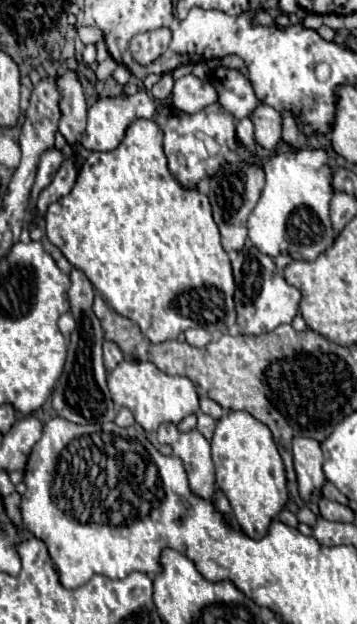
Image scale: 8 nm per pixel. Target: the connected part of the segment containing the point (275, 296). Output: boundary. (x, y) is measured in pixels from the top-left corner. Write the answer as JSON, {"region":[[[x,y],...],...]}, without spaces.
{"region":[[[250,241],[236,253],[230,253],[232,257],[232,269],[236,279],[236,315],[238,325],[248,335],[262,335],[266,331],[274,331],[274,327],[282,323],[292,323],[292,319],[298,313],[300,303],[300,291],[284,281],[284,277],[278,273],[272,257],[260,253]]]}

